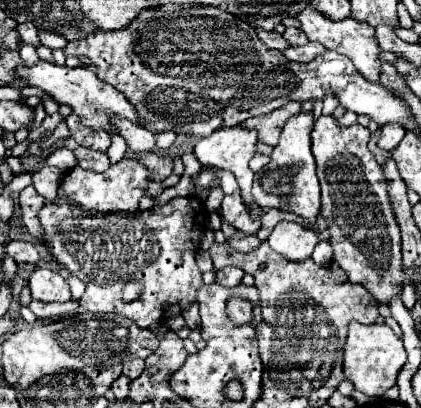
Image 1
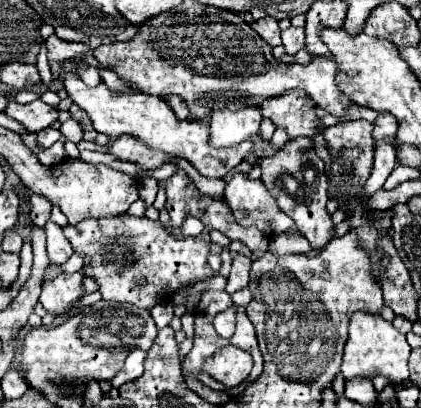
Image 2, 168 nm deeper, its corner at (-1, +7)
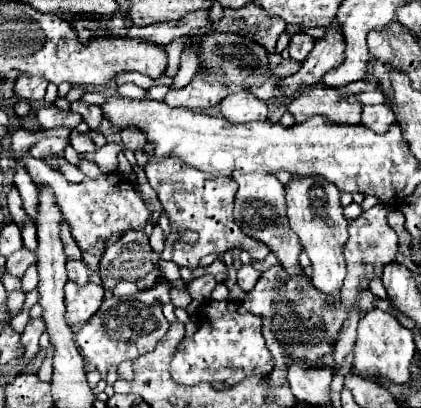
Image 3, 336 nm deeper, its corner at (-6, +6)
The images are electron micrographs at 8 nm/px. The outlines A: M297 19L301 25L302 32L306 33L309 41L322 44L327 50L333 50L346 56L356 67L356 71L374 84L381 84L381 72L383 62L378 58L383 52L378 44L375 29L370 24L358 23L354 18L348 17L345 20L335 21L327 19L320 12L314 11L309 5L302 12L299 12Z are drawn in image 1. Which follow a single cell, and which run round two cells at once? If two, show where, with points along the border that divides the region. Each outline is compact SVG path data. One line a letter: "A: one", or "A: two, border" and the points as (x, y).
A: one

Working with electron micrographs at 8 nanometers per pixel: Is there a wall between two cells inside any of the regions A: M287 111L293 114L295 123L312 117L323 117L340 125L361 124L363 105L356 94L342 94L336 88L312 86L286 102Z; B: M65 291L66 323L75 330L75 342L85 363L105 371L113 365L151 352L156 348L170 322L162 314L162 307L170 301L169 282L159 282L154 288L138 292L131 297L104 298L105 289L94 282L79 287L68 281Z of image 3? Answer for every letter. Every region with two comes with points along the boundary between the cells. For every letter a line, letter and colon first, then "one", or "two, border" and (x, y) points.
A: one
B: two, border (105, 298), (92, 316), (75, 328)

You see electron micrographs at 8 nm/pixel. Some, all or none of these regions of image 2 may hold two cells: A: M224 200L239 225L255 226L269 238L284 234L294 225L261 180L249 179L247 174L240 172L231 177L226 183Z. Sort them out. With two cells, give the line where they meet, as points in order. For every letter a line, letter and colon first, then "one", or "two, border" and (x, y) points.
A: one

